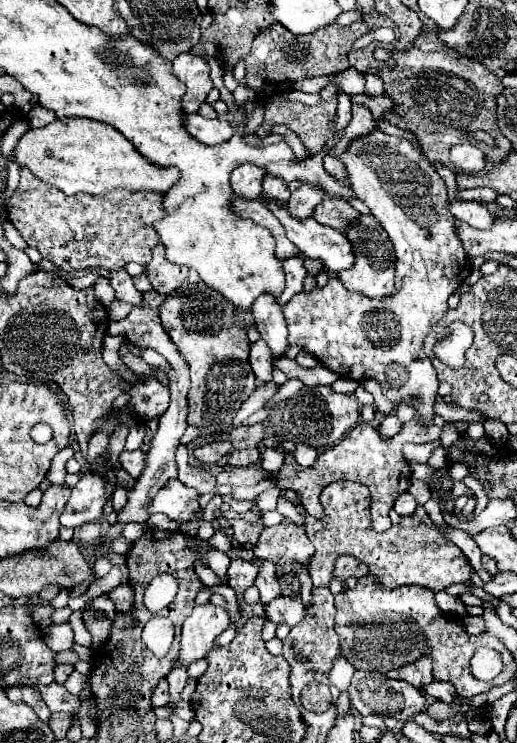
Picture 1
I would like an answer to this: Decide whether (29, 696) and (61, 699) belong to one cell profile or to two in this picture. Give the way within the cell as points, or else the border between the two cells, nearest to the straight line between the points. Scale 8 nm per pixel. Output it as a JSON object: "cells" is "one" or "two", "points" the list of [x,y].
{"cells":"two","points":[[37,688],[40,692],[40,697],[44,700],[44,705],[47,705],[48,709],[52,713]]}

